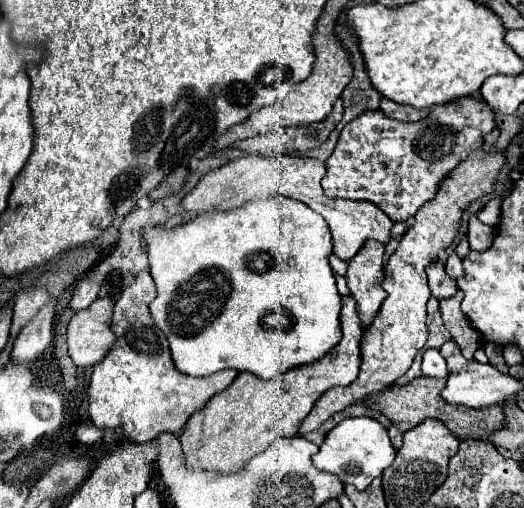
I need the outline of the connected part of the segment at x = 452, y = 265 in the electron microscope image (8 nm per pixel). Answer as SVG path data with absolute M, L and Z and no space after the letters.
M450 254L448 260L446 260L446 274L452 276L452 280L458 280L462 274L464 274L464 268L462 268L462 260L458 258L458 254Z

